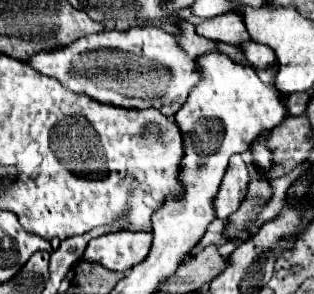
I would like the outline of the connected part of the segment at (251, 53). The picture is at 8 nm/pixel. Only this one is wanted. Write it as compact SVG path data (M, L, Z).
M244 42L244 44L242 44L242 50L244 50L244 54L248 56L248 62L250 62L254 68L270 68L270 66L276 62L274 52L272 52L268 46L264 46L264 44Z

